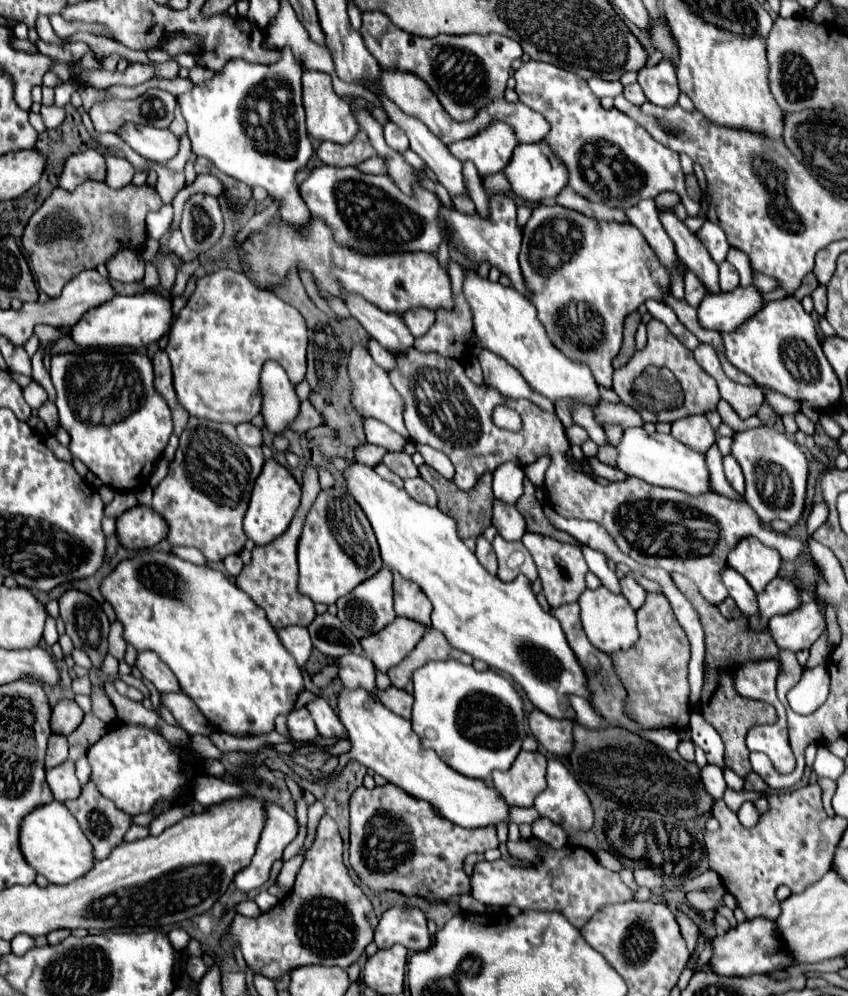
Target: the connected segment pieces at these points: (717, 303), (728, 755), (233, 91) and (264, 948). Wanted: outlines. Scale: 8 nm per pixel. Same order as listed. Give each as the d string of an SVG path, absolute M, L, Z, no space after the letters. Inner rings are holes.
M753 284L747 288L737 286L733 292L725 294L707 294L699 304L699 322L709 330L731 332L753 318L763 304L763 296Z
M671 574L673 582L681 588L681 592L689 598L689 602L695 606L695 610L701 616L701 624L705 628L705 644L707 644L707 658L705 658L705 688L701 694L701 712L709 724L722 736L725 746L724 761L737 775L745 778L752 767L749 761L750 751L745 746L745 734L755 724L775 724L777 712L771 704L759 702L759 700L747 700L739 696L733 688L733 674L737 668L741 668L747 660L763 660L763 658L775 658L777 660L777 644L773 642L771 634L767 630L751 630L749 620L745 616L739 616L735 620L727 620L719 614L719 610L709 604L699 588L681 574Z
M281 48L281 52L281 60L275 64L258 66L243 59L229 60L223 70L215 72L211 80L193 86L177 100L189 126L187 132L193 154L209 158L223 174L233 176L235 180L241 180L249 186L263 186L271 196L275 196L275 200L281 202L281 216L285 216L285 220L293 220L293 224L301 224L301 220L311 216L311 212L305 208L305 202L299 196L295 174L309 162L313 146L305 130L305 112L301 104L303 66L293 58L289 48Z
M323 816L313 848L307 852L297 874L291 900L285 900L279 908L273 908L259 918L237 914L231 924L231 932L225 936L225 946L239 946L247 966L271 980L305 964L339 966L345 970L357 962L365 946L373 942L377 918L371 900L349 876L341 850L343 842L337 832L337 824L329 816ZM287 942L291 942L291 960L285 960L283 956L283 946Z

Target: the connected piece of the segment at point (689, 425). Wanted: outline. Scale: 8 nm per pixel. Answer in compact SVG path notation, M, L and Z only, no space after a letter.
M703 414L675 420L671 434L679 442L683 442L685 446L689 446L689 448L693 448L695 452L701 452L701 454L705 454L711 448L711 444L717 440L715 430L711 428L709 420Z

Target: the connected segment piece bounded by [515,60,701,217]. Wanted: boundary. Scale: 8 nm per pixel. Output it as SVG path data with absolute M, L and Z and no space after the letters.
M529 60L515 72L515 80L519 100L549 120L551 132L545 140L567 164L569 186L577 194L607 206L631 208L639 200L673 190L681 196L689 217L699 214L700 203L687 195L679 154L653 140L643 126L617 108L605 110L583 78L553 64Z

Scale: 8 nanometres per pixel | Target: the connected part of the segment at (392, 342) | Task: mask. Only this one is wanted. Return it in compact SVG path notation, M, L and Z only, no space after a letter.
M347 296L345 304L353 318L391 354L403 354L413 346L413 336L399 314L385 314L361 296Z

